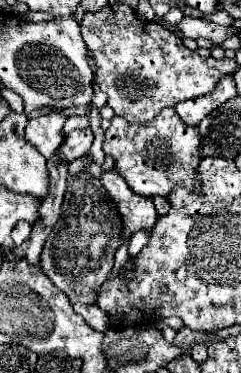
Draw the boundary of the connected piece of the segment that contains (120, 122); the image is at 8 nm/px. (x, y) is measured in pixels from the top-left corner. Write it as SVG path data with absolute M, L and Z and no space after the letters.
M164 108L160 116L144 124L128 124L124 118L114 116L110 128L104 134L104 154L114 160L114 168L132 188L132 192L154 198L168 196L174 186L184 186L192 194L200 194L200 182L196 180L196 168L202 160L200 156L200 130L198 126L188 126L176 116L174 108Z

